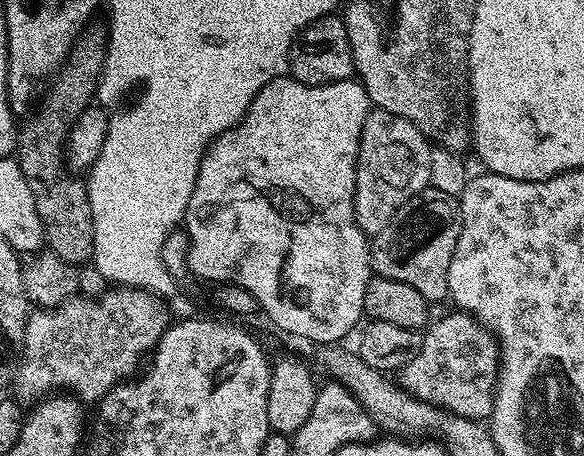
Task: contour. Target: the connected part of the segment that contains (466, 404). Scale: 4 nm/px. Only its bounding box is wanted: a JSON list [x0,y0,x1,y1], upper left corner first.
[399,309,501,419]

